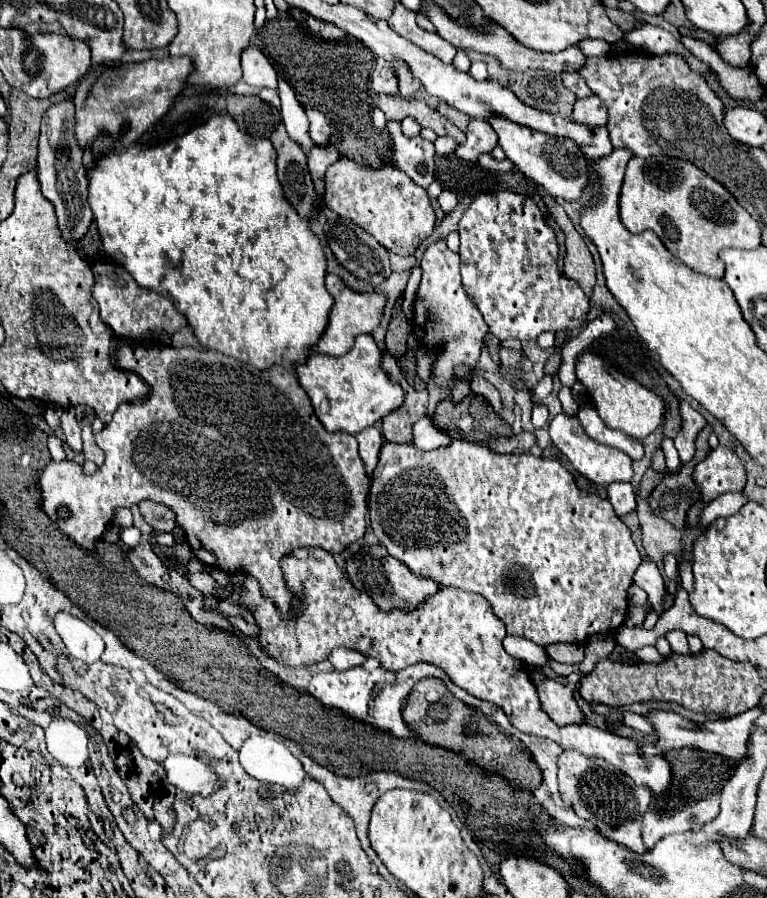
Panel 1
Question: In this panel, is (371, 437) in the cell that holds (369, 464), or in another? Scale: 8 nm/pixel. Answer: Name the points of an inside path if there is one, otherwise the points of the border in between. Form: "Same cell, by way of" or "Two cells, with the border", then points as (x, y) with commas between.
Same cell, by way of (371, 451)

